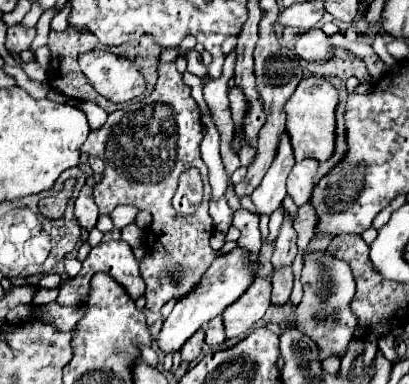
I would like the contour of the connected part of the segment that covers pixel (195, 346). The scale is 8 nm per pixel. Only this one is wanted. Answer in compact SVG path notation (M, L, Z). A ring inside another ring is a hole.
M197 330L181 348L181 360L183 362L193 362L195 358L199 358L201 354L201 346L203 346L203 340L205 340L205 330Z

